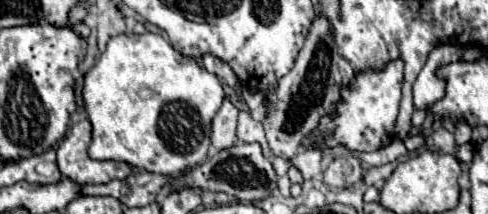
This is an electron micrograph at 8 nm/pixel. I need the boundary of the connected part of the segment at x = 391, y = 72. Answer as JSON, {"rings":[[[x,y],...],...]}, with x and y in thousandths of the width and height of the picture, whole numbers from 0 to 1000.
{"rings":[[[799,280],[779,327],[754,318],[730,336],[725,374],[701,402],[697,477],[689,477],[680,523],[660,542],[652,589],[635,617],[639,701],[709,682],[713,710],[766,710],[795,682],[807,636],[807,589],[820,523],[824,393],[828,393],[824,280]]]}

